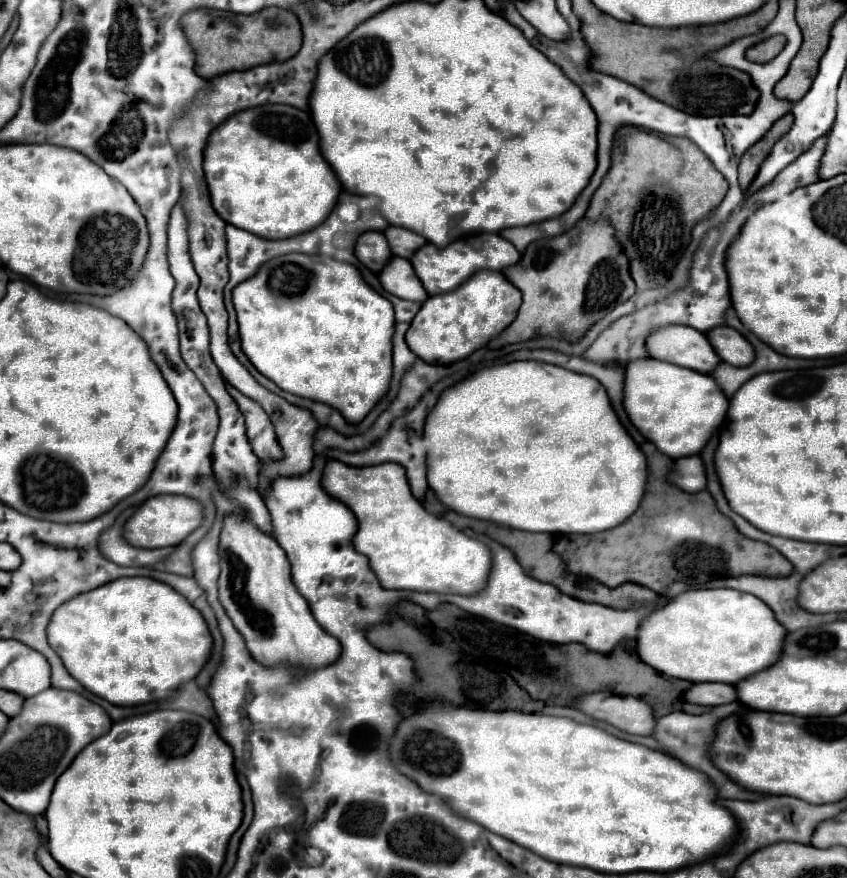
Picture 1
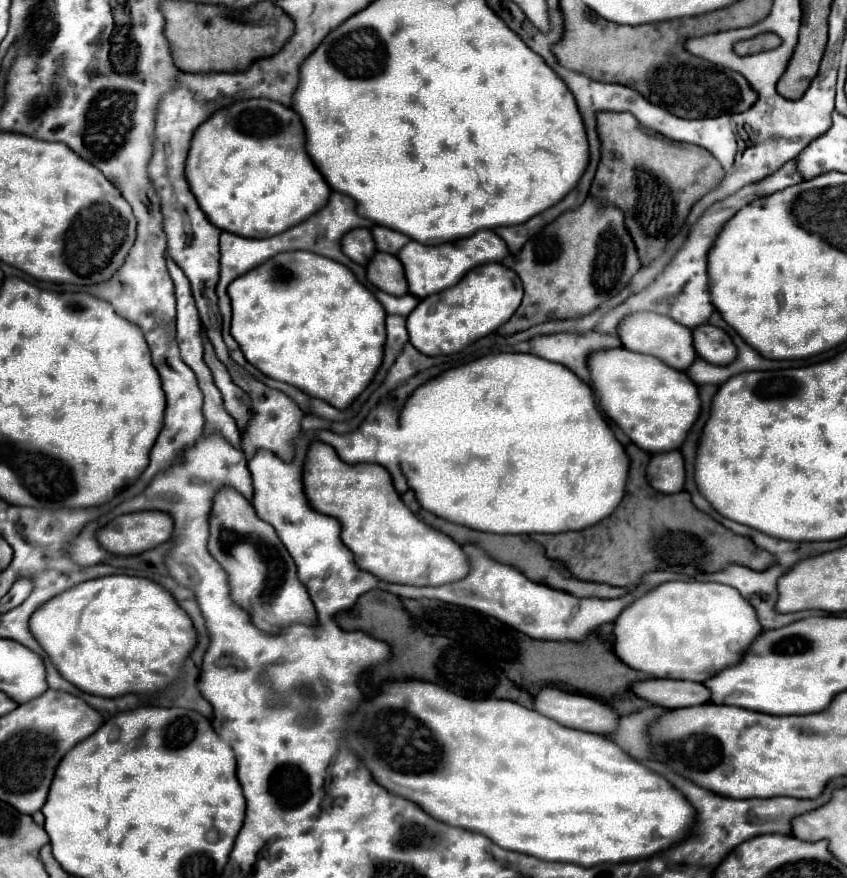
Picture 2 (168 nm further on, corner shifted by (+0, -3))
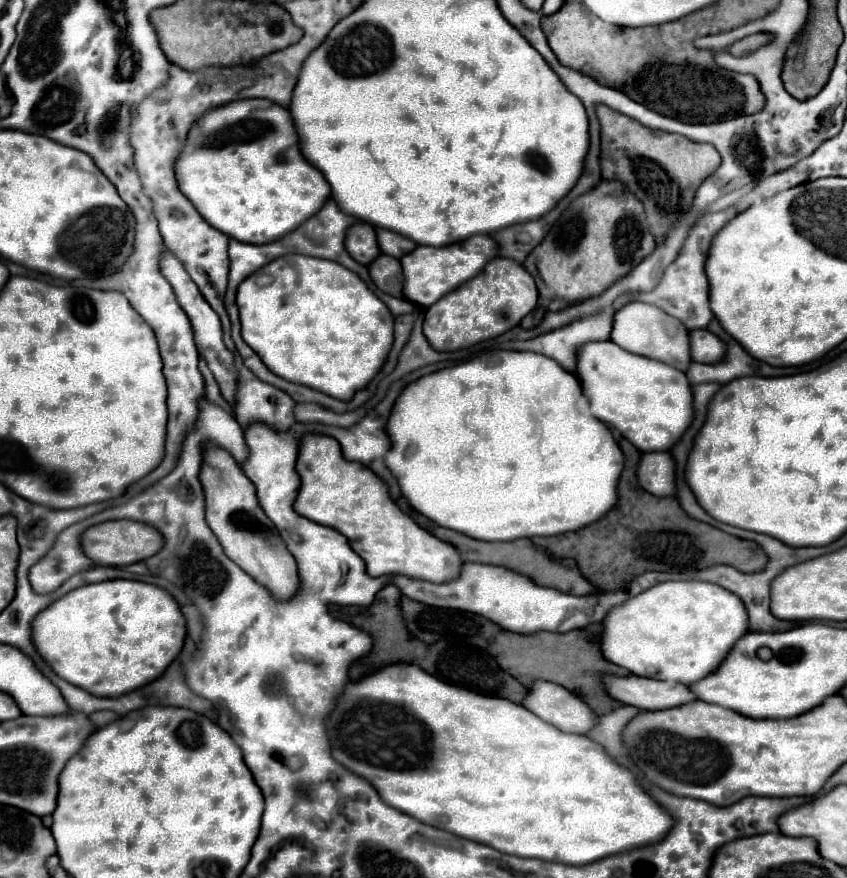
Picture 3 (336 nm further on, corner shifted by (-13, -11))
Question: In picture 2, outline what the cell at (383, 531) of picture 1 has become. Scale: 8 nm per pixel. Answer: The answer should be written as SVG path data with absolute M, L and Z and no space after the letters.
M314 440L308 448L306 460L304 460L304 494L312 510L332 516L340 522L342 532L340 538L346 548L354 552L354 560L360 570L366 570L380 580L396 582L396 584L416 584L416 586L442 586L450 584L454 580L462 580L466 572L470 570L468 558L462 552L462 548L444 532L426 526L422 520L418 520L400 500L392 486L392 478L386 468L380 464L346 464L342 462L334 448Z

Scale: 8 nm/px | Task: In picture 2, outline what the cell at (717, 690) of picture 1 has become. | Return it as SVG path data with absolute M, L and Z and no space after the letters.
M668 678L638 680L630 684L630 690L638 698L662 708L684 708L710 702L710 690L700 682L688 680L668 680Z

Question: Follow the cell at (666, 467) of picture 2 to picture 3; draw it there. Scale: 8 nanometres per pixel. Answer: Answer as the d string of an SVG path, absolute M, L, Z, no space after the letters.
M669 452L641 454L641 464L637 470L639 484L653 496L675 496L675 460Z

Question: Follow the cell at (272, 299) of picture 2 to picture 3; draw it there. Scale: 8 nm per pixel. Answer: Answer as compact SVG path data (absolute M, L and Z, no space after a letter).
M287 254L241 282L237 290L241 336L259 354L263 364L283 380L319 390L337 400L351 400L383 368L393 348L395 318L389 308L351 270L323 258Z

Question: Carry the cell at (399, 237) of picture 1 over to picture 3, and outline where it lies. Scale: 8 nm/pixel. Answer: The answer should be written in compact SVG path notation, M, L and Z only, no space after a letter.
M377 228L377 240L379 240L381 252L395 256L395 258L401 258L403 254L415 250L415 246L417 246L413 240L403 238L397 232L391 232L391 230L385 230L385 228Z

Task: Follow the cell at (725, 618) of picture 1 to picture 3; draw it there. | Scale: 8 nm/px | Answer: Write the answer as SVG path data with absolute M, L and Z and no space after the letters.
M663 582L647 592L627 600L623 608L615 608L607 620L603 620L603 640L601 650L603 656L629 670L631 674L653 678L653 680L669 680L669 682L681 682L681 684L693 684L703 680L705 676L713 674L731 648L737 644L741 636L749 632L749 616L745 610L745 604L735 596L733 592L727 592L715 584L707 582Z

